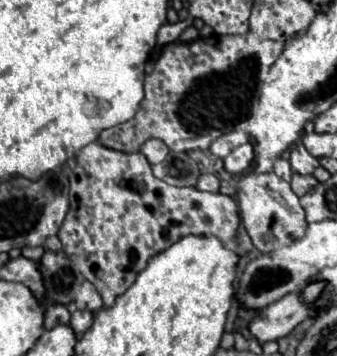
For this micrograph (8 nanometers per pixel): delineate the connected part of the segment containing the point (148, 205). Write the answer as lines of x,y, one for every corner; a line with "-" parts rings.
92,142
80,150
80,156
76,156
74,174
80,182
76,182
72,190
74,198
70,194
70,210
58,230
58,238
66,256
80,268
84,278
96,286
106,308
114,306
116,298
136,282
136,276
146,268
152,256
164,252
184,236
214,236
228,250
238,248
238,226
242,222
238,198
220,192
202,192
198,188
170,186
152,174
150,162
142,152
126,154
106,148
100,142

